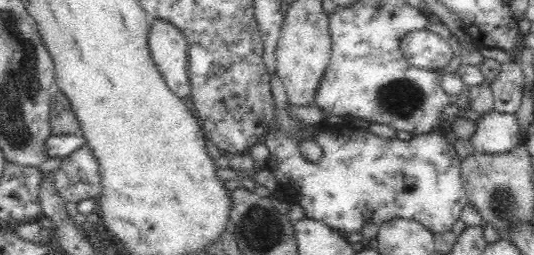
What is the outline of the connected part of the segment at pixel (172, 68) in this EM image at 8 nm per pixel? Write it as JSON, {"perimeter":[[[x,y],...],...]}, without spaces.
{"perimeter":[[[151,20],[148,37],[151,56],[169,89],[188,101],[191,95],[187,75],[189,42],[171,22]]]}

